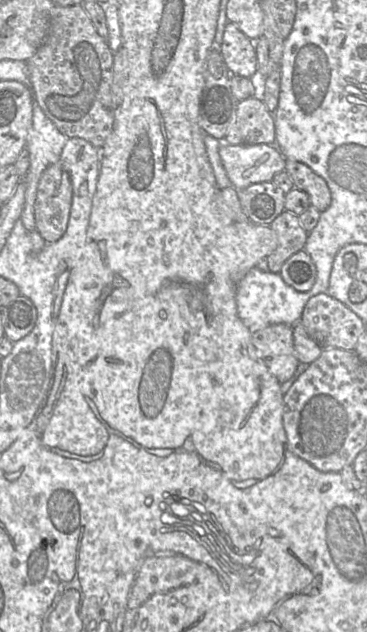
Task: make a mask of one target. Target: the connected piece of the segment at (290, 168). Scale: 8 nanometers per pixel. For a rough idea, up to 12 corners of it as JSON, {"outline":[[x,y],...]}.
{"outline":[[286,159],[294,187],[320,212],[329,208],[331,191],[306,164]]}

